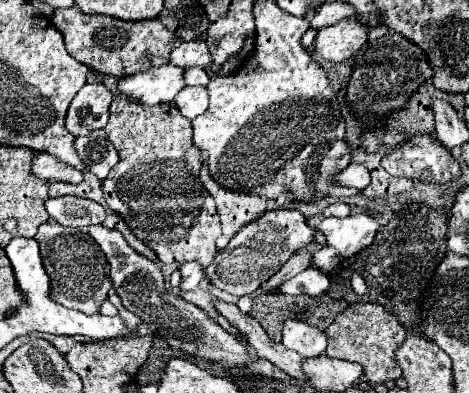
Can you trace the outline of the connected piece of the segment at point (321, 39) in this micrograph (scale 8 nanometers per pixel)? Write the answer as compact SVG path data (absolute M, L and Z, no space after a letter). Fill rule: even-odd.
M354 18L340 20L328 28L318 30L314 40L314 54L328 62L344 62L354 56L368 40L368 28Z

